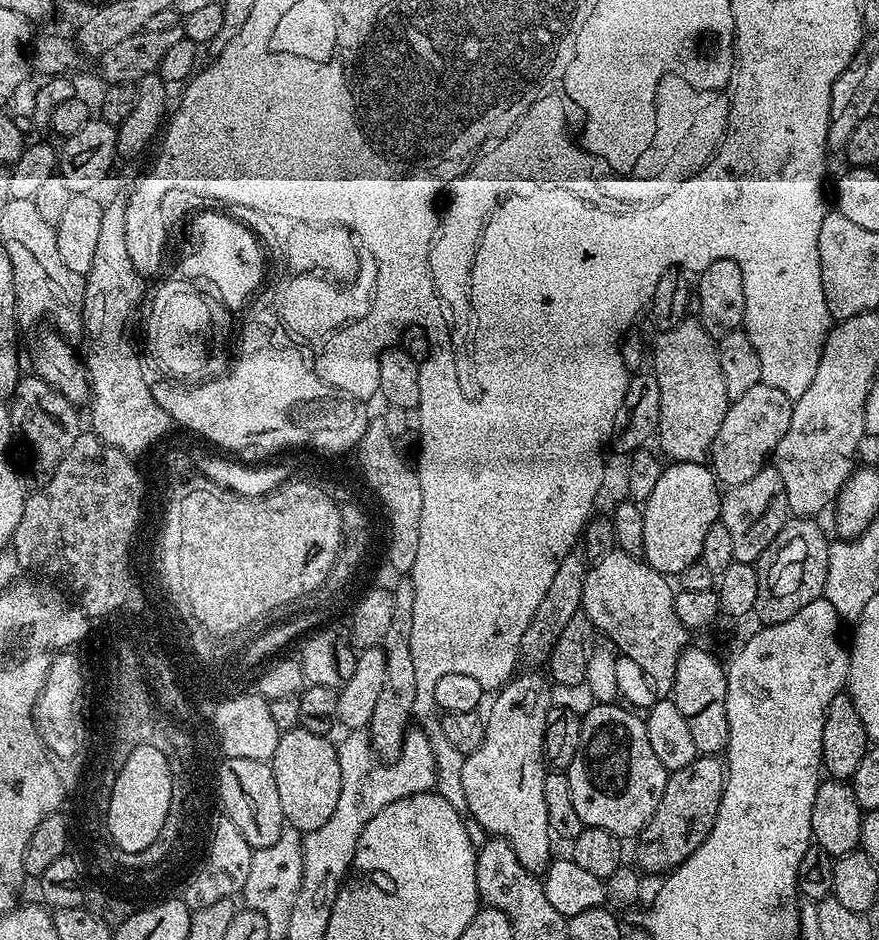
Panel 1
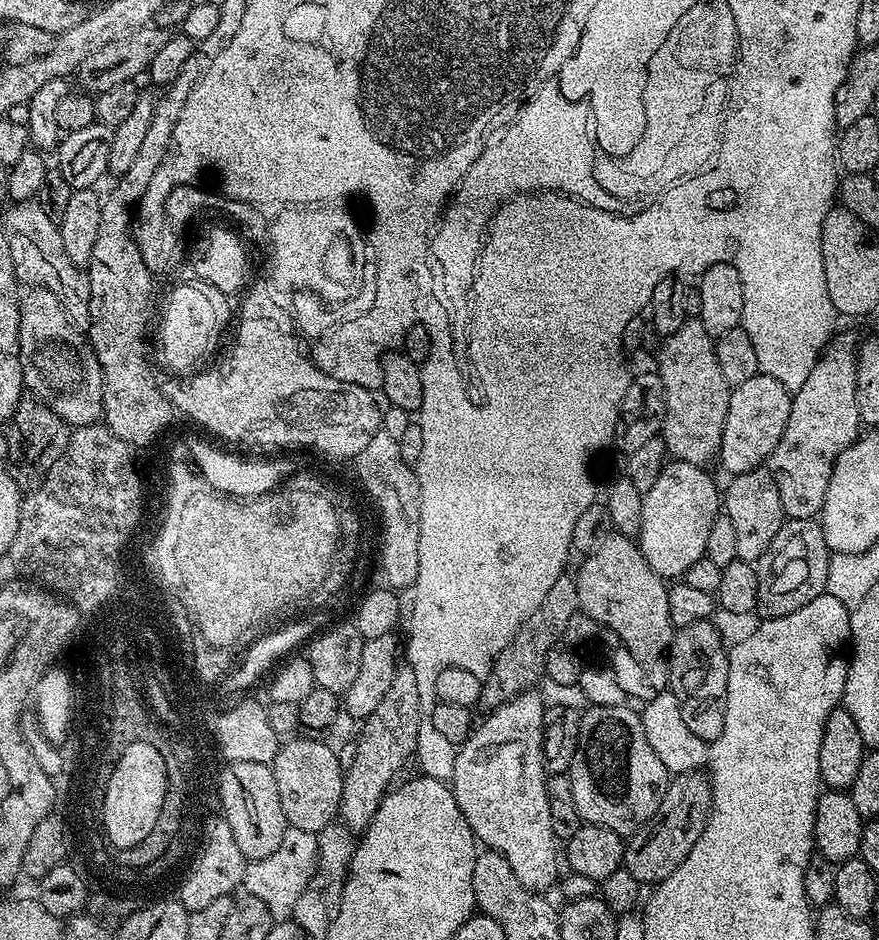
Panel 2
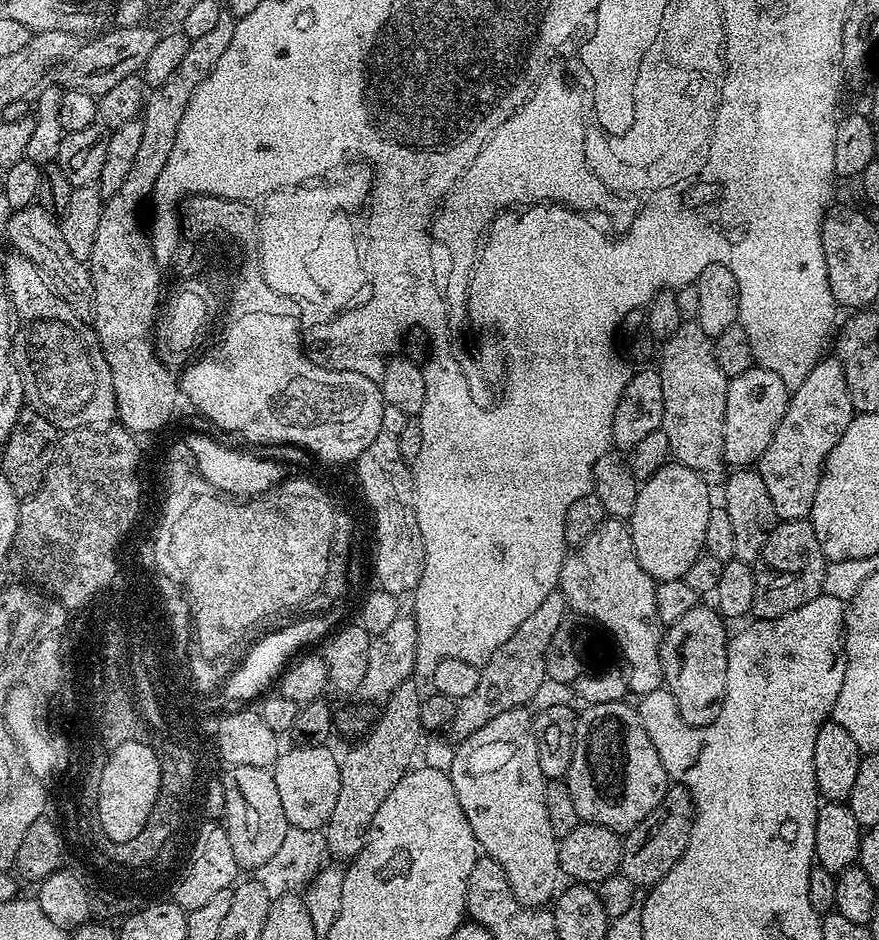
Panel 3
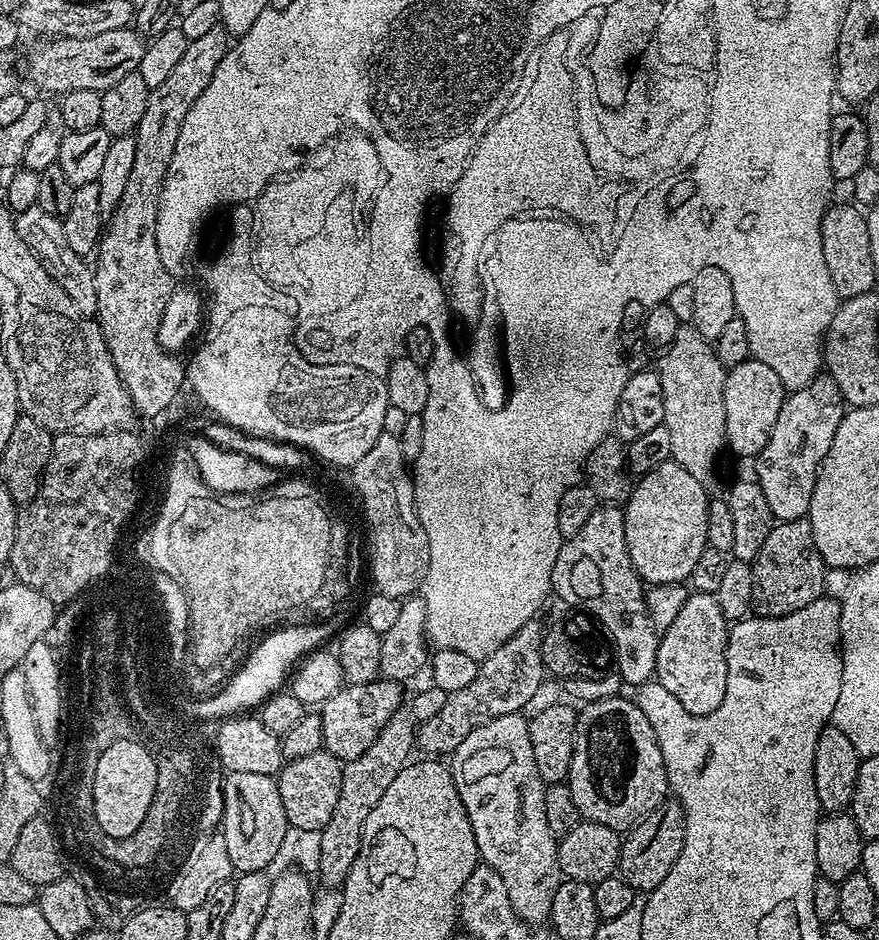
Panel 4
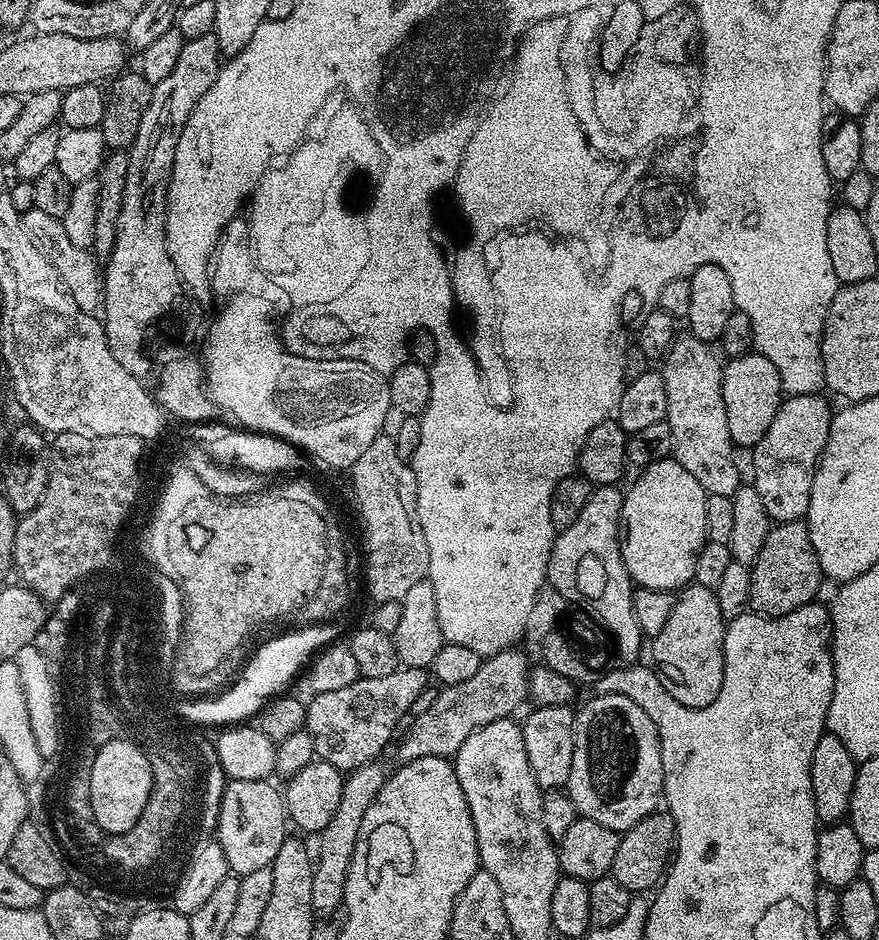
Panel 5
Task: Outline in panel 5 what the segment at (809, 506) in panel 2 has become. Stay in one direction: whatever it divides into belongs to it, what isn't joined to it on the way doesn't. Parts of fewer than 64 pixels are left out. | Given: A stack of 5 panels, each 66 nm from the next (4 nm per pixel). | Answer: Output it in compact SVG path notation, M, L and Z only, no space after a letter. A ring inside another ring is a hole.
M817 394L781 399L780 408L774 414L774 422L770 422L766 434L762 434L756 447L751 449L751 483L762 497L766 514L776 524L804 520L808 515L816 465L820 463L820 455L824 453L834 415L834 408L822 397L823 395Z

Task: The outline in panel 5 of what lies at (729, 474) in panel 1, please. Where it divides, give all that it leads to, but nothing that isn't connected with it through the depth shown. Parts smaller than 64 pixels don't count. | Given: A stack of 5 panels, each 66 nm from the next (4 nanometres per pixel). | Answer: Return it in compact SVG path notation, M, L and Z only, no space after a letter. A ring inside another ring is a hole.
M755 350L744 356L731 357L727 363L723 365L722 398L726 402L726 422L730 422L730 438L737 449L751 450L756 447L762 434L766 434L770 422L774 422L774 414L780 408L780 375L774 362Z

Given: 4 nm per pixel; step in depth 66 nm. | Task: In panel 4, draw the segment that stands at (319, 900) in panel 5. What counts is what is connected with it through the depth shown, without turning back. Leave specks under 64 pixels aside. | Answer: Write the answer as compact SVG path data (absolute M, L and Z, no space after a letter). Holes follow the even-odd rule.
M401 706L396 713L382 726L378 738L358 758L344 764L342 774L342 791L338 794L338 802L334 805L334 814L330 822L320 832L322 838L321 857L318 861L318 878L324 886L336 890L343 885L350 874L350 866L354 866L354 858L358 858L358 850L362 850L362 830L366 826L366 818L370 818L370 810L378 806L378 798L386 794L386 789L394 778L410 762L408 756L417 747L416 729L418 721L416 716L407 707Z

